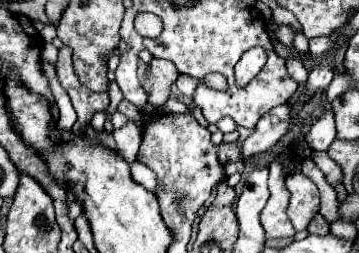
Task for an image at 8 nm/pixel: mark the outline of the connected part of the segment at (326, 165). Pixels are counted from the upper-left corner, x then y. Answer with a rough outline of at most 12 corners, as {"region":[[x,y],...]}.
{"region":[[312,151],[312,159],[330,185],[342,181],[342,171],[326,153]]}

